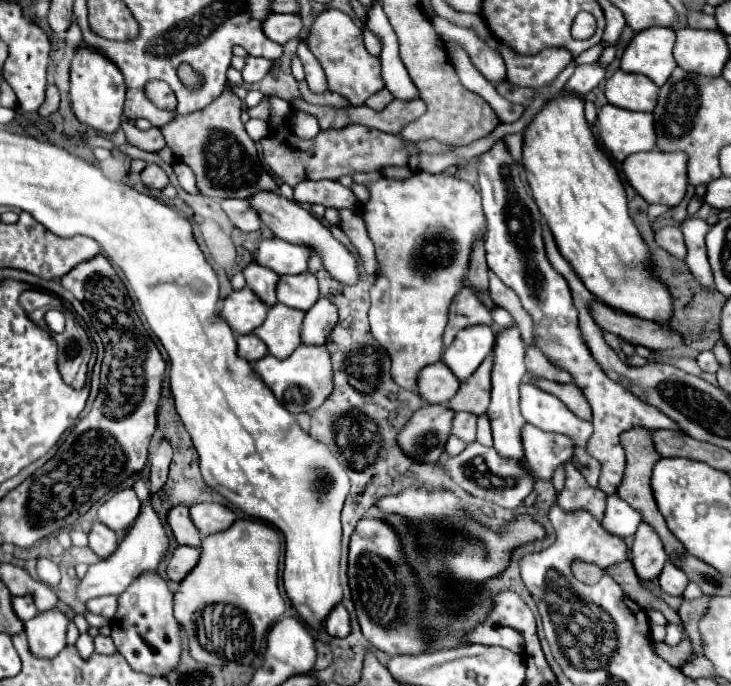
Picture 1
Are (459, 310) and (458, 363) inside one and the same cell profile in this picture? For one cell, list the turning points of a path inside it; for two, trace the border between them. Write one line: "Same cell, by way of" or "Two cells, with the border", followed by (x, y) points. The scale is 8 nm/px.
Two cells, with the border (443, 349), (448, 348), (454, 341), (456, 334), (464, 328), (478, 324), (492, 325)

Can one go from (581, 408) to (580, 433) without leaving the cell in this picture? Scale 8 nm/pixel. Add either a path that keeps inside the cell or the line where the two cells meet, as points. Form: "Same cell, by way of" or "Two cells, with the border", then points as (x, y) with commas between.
Two cells, with the border (535, 383), (544, 392), (549, 392), (562, 400), (578, 418), (591, 421)

